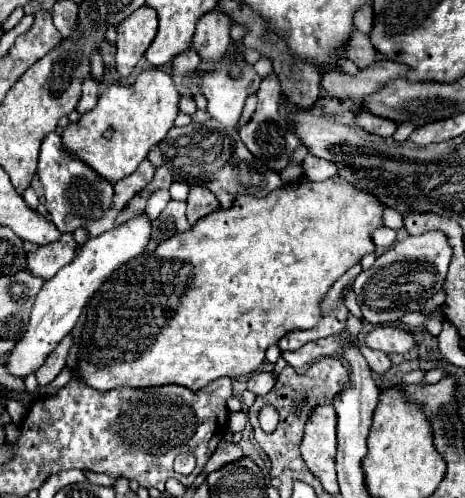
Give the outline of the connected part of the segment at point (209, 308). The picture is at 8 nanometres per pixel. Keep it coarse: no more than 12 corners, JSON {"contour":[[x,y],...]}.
{"contour":[[238,196],[86,310],[92,388],[260,368],[322,320],[386,206]]}

